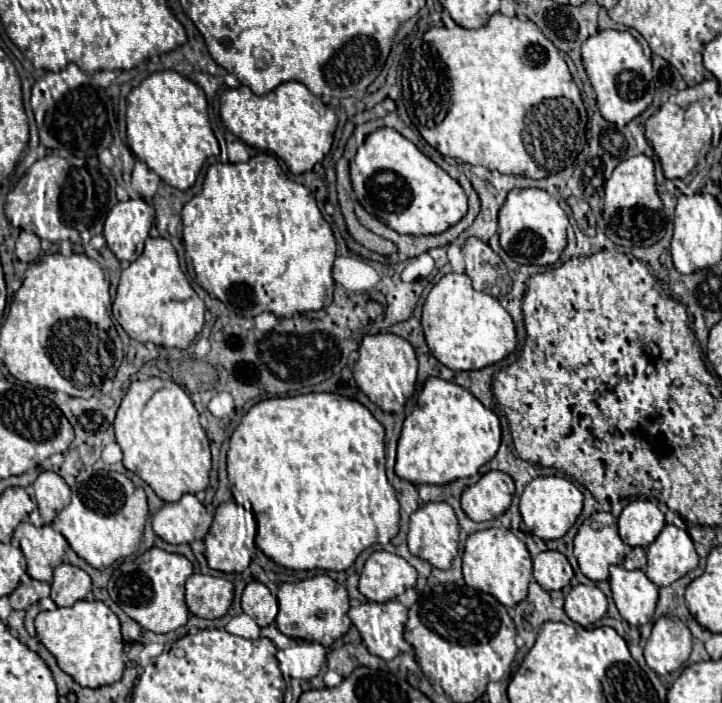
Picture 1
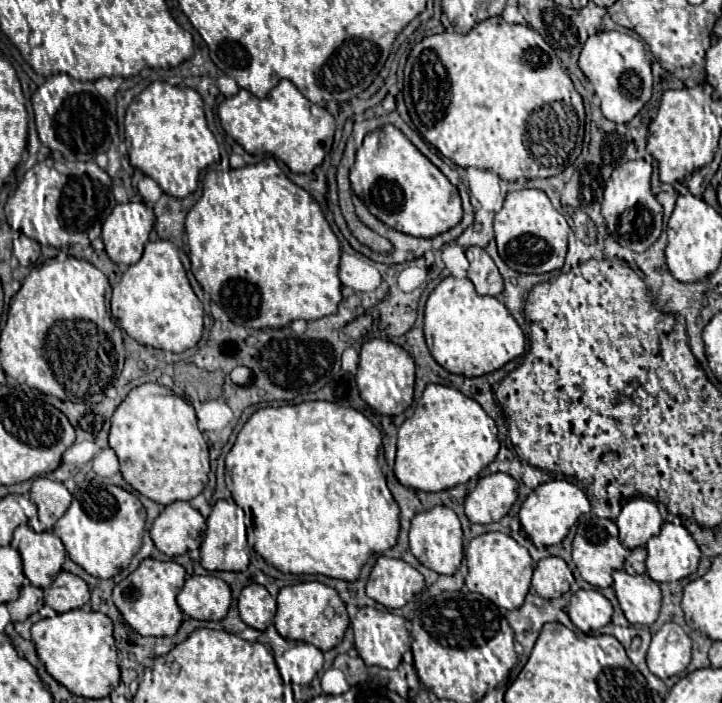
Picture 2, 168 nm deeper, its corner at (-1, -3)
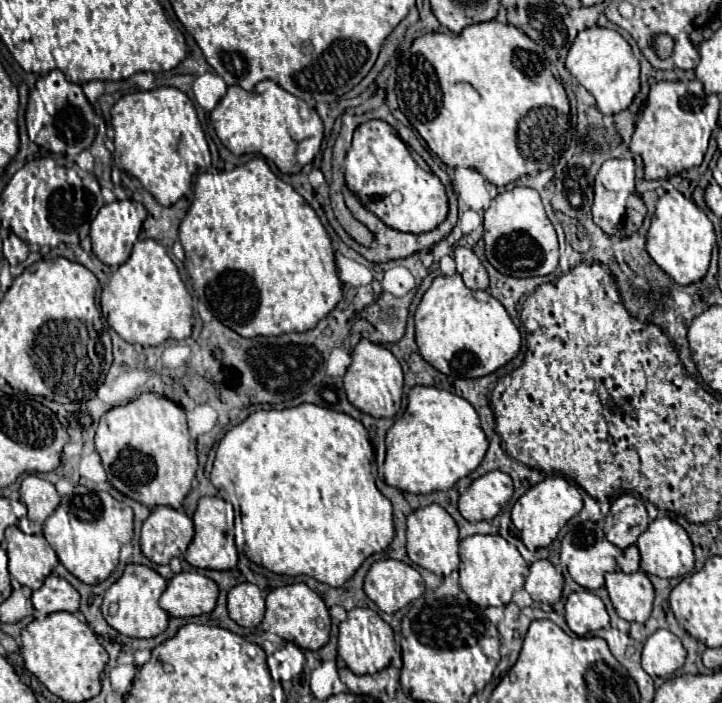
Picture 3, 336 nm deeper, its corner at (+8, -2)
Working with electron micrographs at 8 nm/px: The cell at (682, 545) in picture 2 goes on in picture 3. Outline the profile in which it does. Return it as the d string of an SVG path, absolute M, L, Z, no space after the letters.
M661 517L649 523L647 531L639 535L637 539L637 547L641 551L641 571L649 573L649 575L657 575L657 577L683 577L687 573L693 571L695 567L695 557L693 557L693 545L689 535L685 533L685 529L669 519L669 517Z

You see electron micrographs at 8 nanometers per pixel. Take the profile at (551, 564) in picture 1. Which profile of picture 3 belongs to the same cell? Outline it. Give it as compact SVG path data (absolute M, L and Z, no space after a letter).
M535 561L525 579L525 591L537 603L555 605L561 601L563 575L553 567L551 561Z

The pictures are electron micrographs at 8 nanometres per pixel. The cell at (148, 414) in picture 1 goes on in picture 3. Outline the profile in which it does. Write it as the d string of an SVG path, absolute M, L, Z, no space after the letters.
M143 393L127 405L109 409L97 427L95 449L109 483L145 507L167 505L181 509L197 471L195 441L189 435L185 411L163 395Z

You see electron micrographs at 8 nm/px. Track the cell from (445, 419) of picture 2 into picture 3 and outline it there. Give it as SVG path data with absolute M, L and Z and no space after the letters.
M417 385L411 389L407 401L409 403L403 417L397 419L393 427L387 431L387 457L383 465L383 481L403 493L433 493L451 489L459 479L467 477L471 471L479 467L489 447L479 423L479 415L475 413L469 401L437 387Z

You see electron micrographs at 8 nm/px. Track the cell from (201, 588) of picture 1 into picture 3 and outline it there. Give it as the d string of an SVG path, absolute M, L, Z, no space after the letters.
M179 573L163 591L159 605L171 617L193 617L211 613L217 603L217 583L201 573Z

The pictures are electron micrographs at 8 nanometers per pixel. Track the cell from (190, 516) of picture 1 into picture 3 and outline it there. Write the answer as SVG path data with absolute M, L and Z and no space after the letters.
M155 507L141 529L141 551L149 561L167 565L173 557L185 553L193 533L193 521L183 511Z

